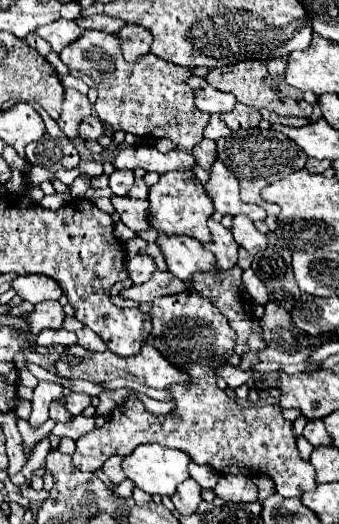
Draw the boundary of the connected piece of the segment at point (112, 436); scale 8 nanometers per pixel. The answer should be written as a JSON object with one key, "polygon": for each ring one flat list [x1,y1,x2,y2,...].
{"polygon":[[187,287,183,293,155,299,149,315,155,317,153,331,159,333,155,347,165,351,171,345,169,335,173,335,173,363,179,369,185,369,195,385,189,385,189,391,177,391,177,387,171,387,177,405,173,409,175,413,167,415,151,415,143,403,131,395,117,411,117,419,109,415,103,427,77,441,73,465,81,471,95,471,113,455,125,457,137,445,159,443,163,447,185,451,195,463,211,465,221,475,265,473,275,481,275,489,283,497,301,497,305,491,315,489,315,469,309,461,299,457,291,423,281,417,281,407,239,407,217,387,213,371,219,365,225,365,227,357,233,355,235,331,211,301,199,297,193,287]]}

